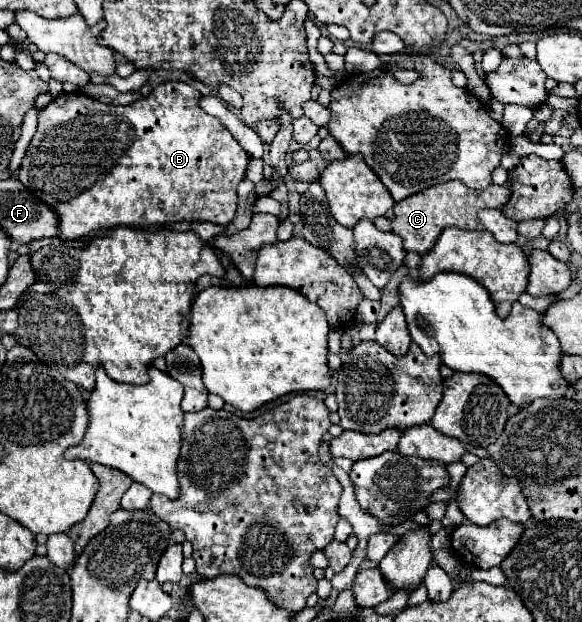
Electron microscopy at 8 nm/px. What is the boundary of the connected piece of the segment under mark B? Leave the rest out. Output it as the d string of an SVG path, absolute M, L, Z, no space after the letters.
M167 81L159 87L155 87L147 97L137 99L135 103L129 103L129 105L101 103L85 93L63 93L57 99L53 99L45 109L41 109L37 133L29 143L29 149L23 157L17 179L23 185L27 185L27 189L35 191L35 195L39 195L39 199L49 203L59 213L59 219L61 219L59 221L59 235L65 241L75 241L75 239L89 235L91 231L109 229L109 227L117 227L117 225L153 227L153 225L173 225L179 221L187 221L187 223L211 221L215 225L227 225L235 217L237 185L245 179L245 169L247 169L251 157L245 153L245 149L239 145L239 141L229 133L229 129L217 117L213 117L201 109L199 99L201 99L201 93L183 81Z

